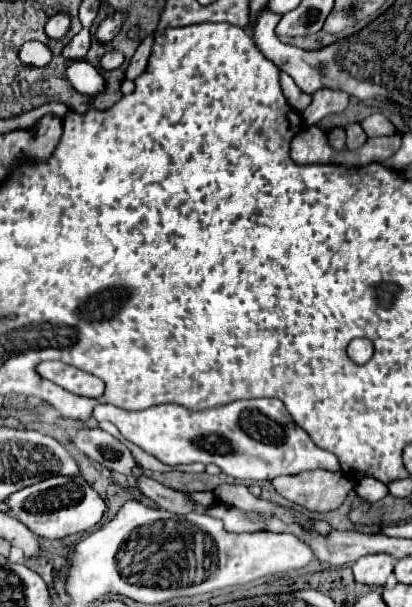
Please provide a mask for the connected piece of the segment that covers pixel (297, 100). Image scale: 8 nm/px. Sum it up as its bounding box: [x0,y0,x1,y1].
[280,73,310,113]

